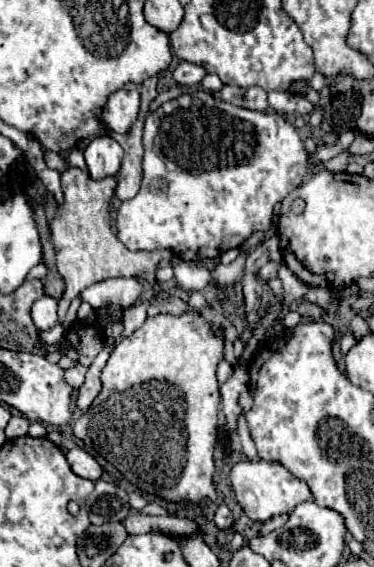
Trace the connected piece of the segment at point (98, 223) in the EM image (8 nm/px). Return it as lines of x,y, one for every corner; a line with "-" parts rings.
69,167
61,173
63,203
57,205
57,213
51,221
51,241
57,255
57,271
65,283
63,298
58,302
58,322
63,323
64,316
71,304
83,289
89,285
111,279
111,277
135,277
147,283
155,283
155,265
165,259
169,251
129,251
109,229
109,199
115,195
115,179
91,179
85,171

